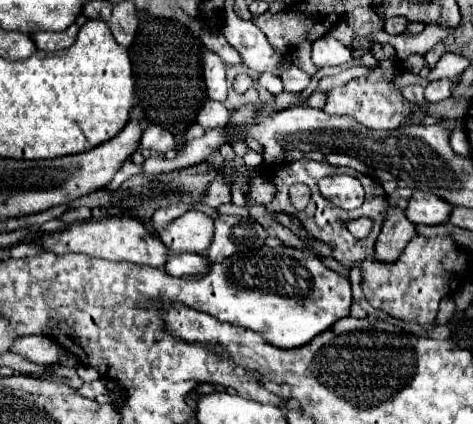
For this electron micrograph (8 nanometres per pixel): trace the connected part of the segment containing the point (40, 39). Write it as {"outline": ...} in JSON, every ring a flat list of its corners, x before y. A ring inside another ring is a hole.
{"outline":[[71,24,67,30,63,32,35,32,31,38,35,42,35,46,39,50,47,50,47,52,55,52,55,50,65,50,69,48,75,38,77,38,77,32,79,32,79,26,77,24]]}

